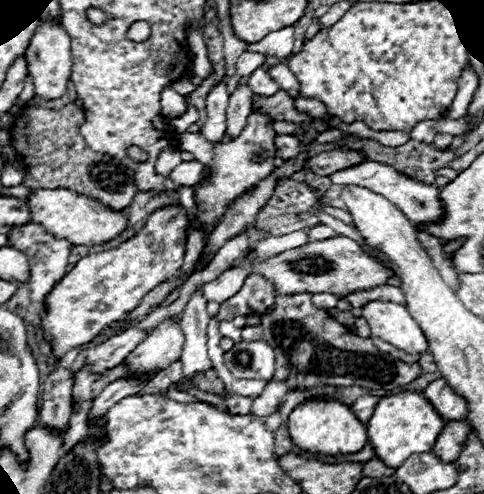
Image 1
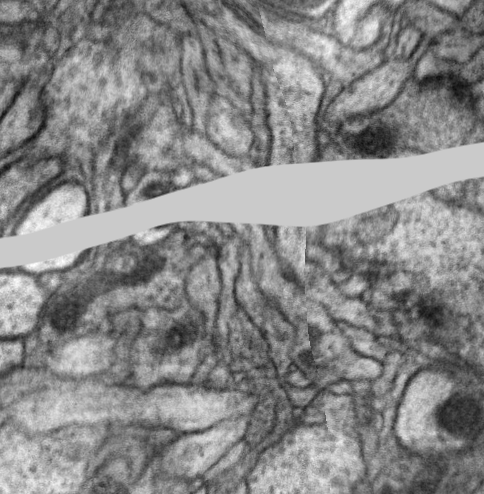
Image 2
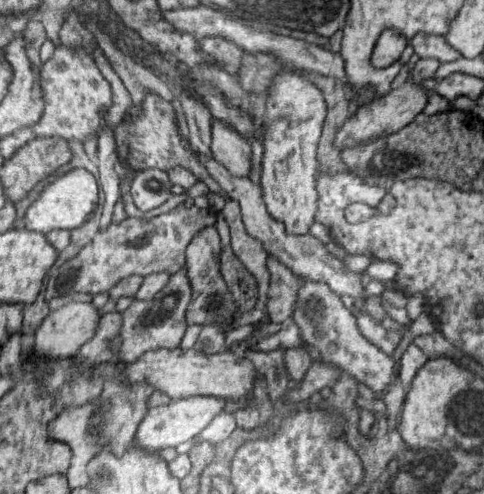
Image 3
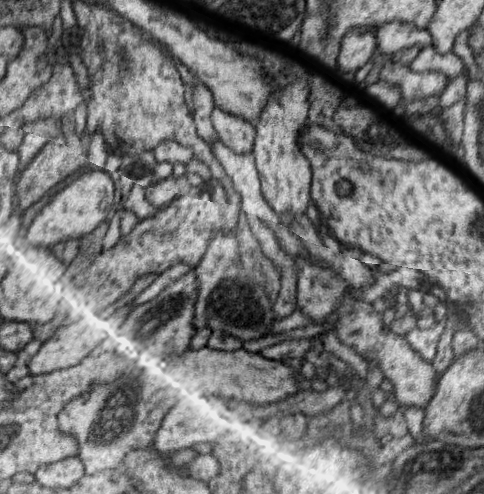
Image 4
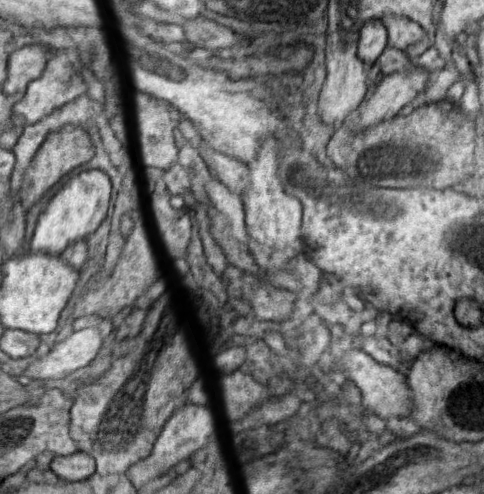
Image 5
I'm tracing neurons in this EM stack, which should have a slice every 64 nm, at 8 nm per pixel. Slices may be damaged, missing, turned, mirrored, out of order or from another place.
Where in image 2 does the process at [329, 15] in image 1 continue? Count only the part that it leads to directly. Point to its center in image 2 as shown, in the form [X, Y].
[369, 436]

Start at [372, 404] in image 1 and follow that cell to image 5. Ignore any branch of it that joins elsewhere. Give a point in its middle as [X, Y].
[77, 253]

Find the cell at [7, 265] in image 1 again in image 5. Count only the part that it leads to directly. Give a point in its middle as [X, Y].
[374, 39]

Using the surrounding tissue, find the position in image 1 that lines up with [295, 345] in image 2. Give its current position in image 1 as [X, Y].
[253, 174]

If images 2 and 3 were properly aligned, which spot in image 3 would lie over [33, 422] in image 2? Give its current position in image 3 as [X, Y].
[33, 395]

